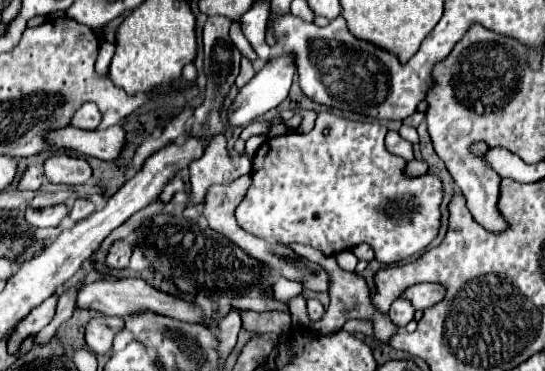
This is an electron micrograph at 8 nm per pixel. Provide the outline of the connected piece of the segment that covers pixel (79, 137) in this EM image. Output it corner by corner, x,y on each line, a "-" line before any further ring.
67,125
57,133
49,133
49,147
75,151
81,155
93,155
103,161
117,159
123,143
125,143
125,133
119,125
95,131
81,131
77,127

